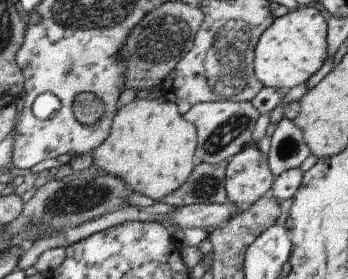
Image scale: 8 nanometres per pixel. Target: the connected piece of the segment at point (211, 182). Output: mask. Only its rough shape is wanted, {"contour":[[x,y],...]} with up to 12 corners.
{"contour":[[227,160],[195,161],[162,201],[179,207],[223,203]]}

